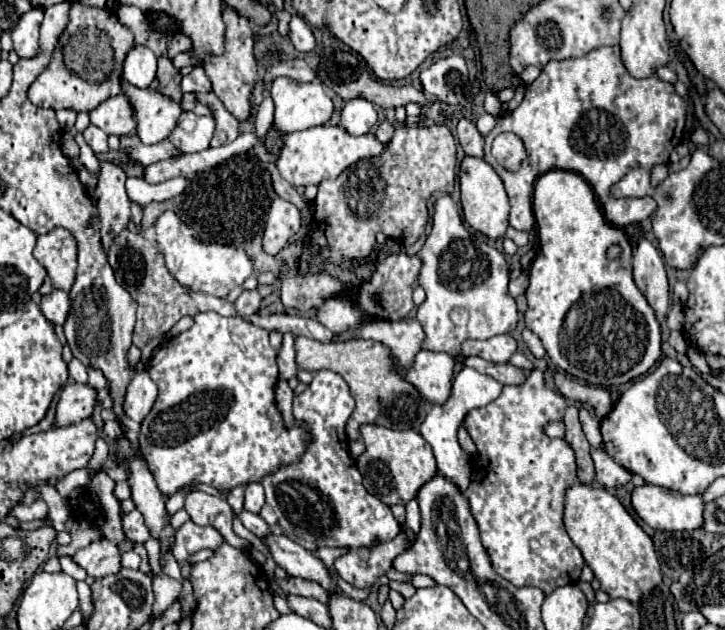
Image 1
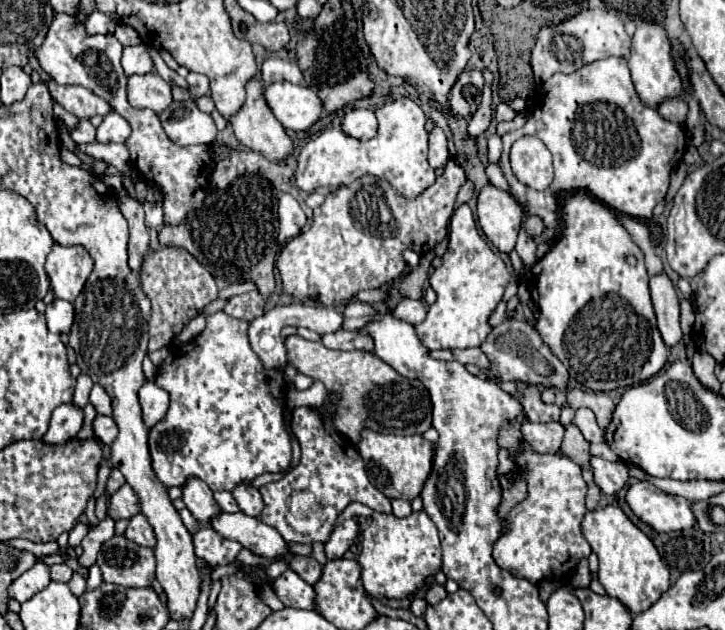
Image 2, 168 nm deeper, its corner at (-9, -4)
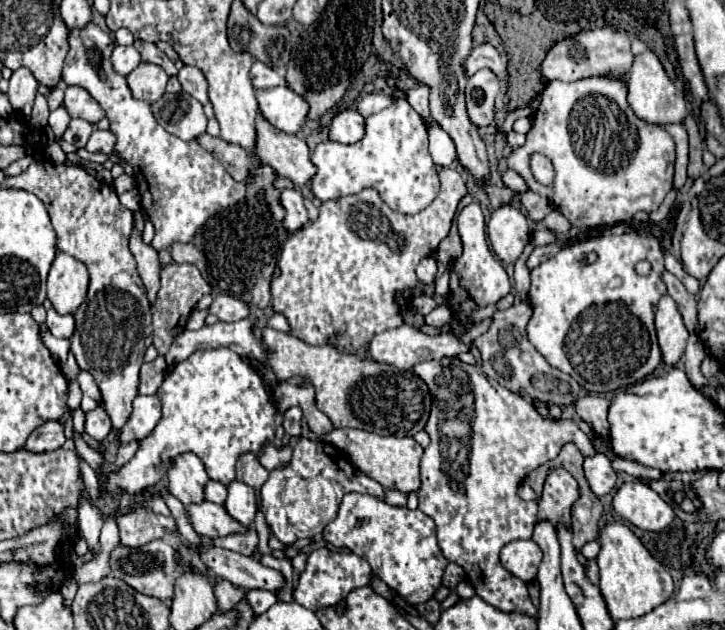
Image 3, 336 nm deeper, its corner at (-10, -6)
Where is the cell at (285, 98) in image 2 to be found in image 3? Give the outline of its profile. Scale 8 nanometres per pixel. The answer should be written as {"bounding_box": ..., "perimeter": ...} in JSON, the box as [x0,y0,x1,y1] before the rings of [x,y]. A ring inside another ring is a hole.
{"bounding_box":[256,85,308,133],"perimeter":[[[288,85],[258,89],[256,99],[262,115],[284,133],[298,133],[308,119],[308,101]]]}

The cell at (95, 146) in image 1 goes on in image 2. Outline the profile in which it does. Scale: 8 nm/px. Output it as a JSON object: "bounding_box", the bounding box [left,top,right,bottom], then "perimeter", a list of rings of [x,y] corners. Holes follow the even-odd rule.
{"bounding_box":[71,119,95,143],"perimeter":[[[81,119],[77,127],[71,131],[71,139],[75,143],[93,143],[95,141],[95,127],[89,119]]]}

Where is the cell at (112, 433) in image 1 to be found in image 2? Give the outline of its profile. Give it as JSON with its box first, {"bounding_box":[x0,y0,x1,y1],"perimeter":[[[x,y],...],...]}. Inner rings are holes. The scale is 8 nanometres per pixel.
{"bounding_box":[93,415,117,445],"perimeter":[[[97,415],[93,419],[93,439],[105,445],[111,445],[113,439],[117,437],[117,425],[111,417],[105,415]]]}

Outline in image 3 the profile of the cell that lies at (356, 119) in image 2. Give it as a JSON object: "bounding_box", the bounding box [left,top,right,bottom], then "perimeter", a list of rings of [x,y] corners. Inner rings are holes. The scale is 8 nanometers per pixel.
{"bounding_box":[330,109,366,143],"perimeter":[[[356,109],[338,113],[330,123],[330,139],[338,143],[356,143],[366,133],[366,119]]]}

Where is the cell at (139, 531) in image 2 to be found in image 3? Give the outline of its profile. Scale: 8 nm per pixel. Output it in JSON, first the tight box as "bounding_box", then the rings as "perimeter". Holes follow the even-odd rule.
{"bounding_box":[116,509,176,547],"perimeter":[[[134,509],[130,515],[116,519],[120,543],[126,547],[142,547],[154,539],[164,539],[176,529],[174,517],[158,515],[150,509]]]}

